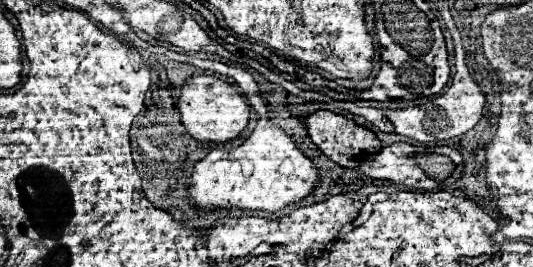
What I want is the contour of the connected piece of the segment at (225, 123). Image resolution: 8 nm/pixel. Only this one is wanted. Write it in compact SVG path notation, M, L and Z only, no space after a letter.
M194 75L190 77L180 95L180 121L186 125L188 133L198 141L226 143L248 125L250 109L246 97L238 91L234 83L222 81L214 75Z

